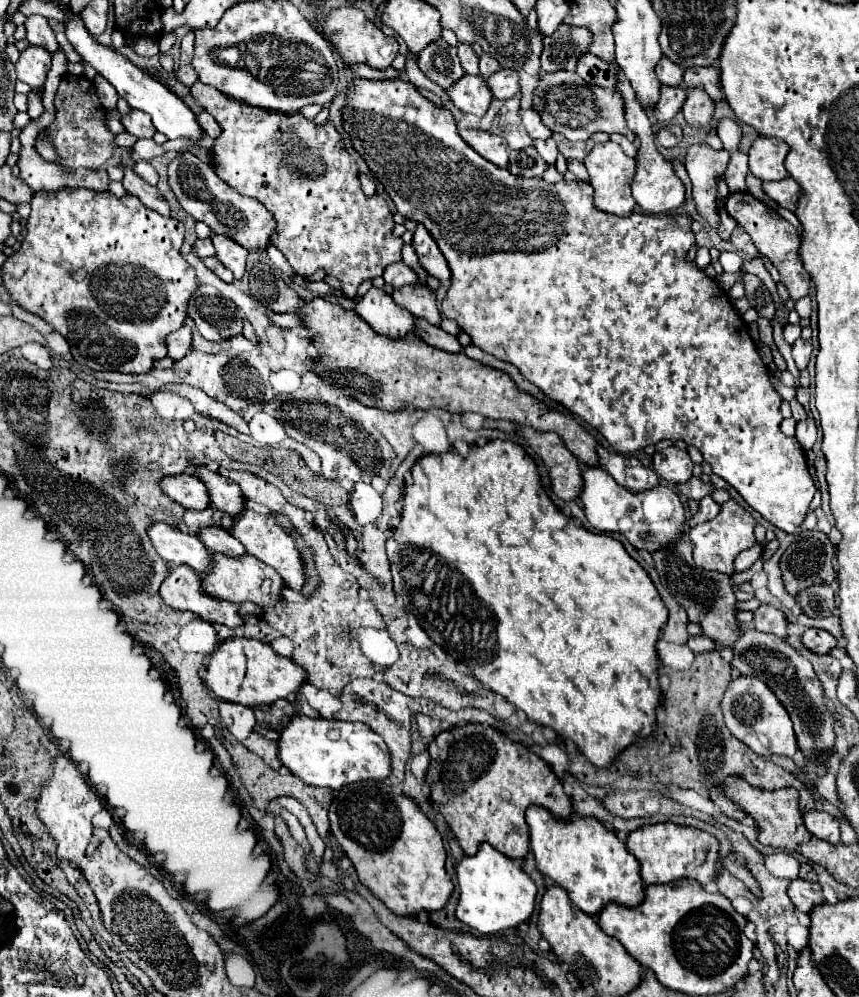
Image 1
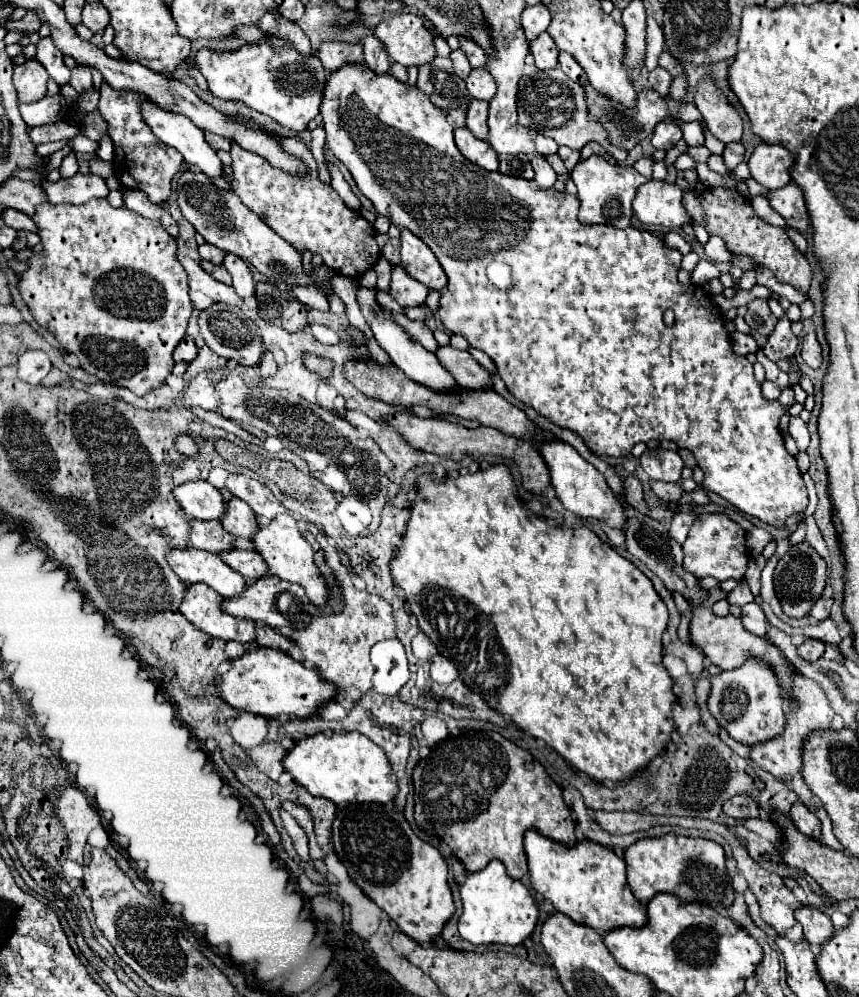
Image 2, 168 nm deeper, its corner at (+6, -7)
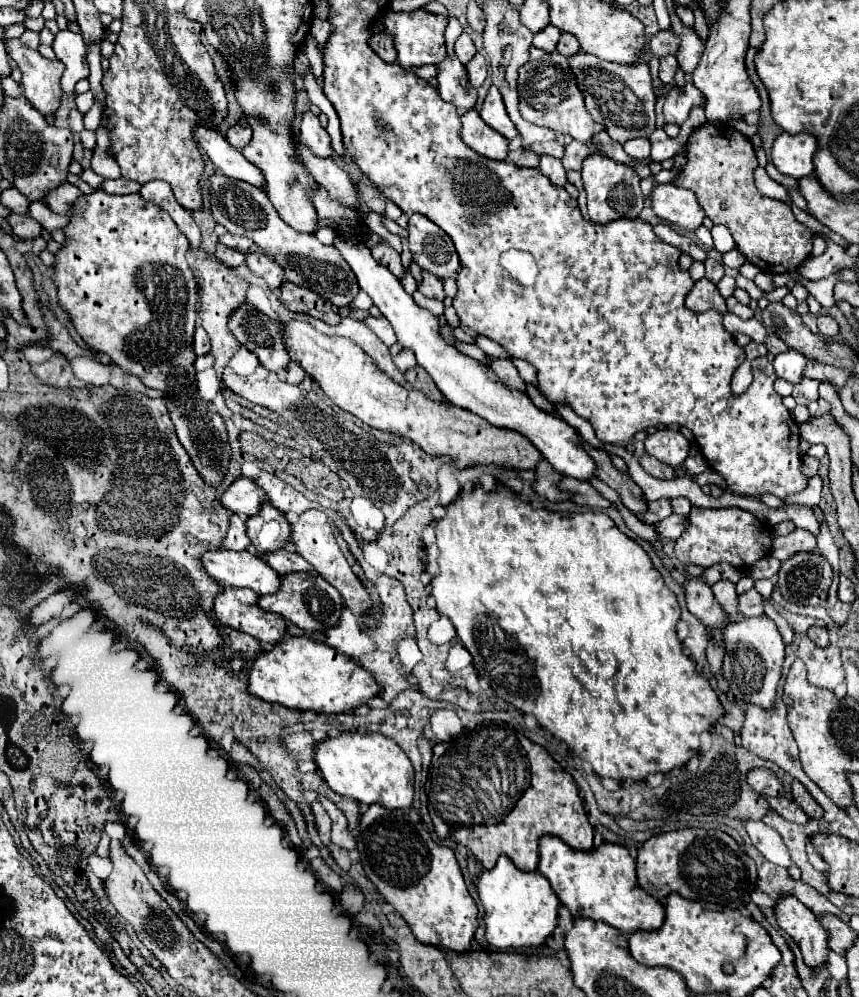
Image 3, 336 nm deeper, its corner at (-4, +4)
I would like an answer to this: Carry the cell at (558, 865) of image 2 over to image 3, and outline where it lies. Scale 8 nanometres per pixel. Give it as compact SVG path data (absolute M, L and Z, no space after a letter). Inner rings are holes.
M543 836L539 840L537 870L551 882L557 898L569 908L573 918L599 920L627 934L659 930L663 926L665 910L639 886L635 876L635 860L623 846L601 844L599 848L577 852L555 836Z

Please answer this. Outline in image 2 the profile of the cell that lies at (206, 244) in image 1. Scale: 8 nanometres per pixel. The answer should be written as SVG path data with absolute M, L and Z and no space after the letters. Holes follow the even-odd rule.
M205 243L205 245L199 247L199 255L201 255L201 259L211 261L213 265L221 265L221 261L223 261L223 257L225 257L225 251L221 251L221 249Z

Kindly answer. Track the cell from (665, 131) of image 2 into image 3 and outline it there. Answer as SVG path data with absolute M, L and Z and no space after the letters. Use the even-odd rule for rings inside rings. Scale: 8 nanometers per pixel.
M685 82L683 86L675 86L665 98L665 106L663 106L665 122L683 124L687 120L691 108L703 106L703 102L705 102L703 92L697 90L691 82Z

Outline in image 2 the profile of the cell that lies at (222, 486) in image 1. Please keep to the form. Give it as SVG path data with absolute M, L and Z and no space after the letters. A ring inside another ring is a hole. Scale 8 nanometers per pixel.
M231 497L225 503L225 513L221 517L221 525L233 535L233 537L245 537L251 539L257 531L255 513L249 509L249 505L237 497Z

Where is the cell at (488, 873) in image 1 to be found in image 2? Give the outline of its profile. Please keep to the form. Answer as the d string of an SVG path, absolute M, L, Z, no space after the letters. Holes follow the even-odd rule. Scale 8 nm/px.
M497 859L489 861L485 869L469 873L459 889L463 913L459 917L459 935L475 945L481 943L507 943L519 945L535 929L539 911L531 891L517 879L505 873L505 865Z

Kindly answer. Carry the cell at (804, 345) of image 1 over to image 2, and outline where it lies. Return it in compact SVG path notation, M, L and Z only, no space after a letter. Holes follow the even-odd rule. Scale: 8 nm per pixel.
M807 333L803 337L803 343L801 343L801 359L809 367L813 367L813 369L817 369L821 365L821 347L819 347L819 343L815 339L815 333Z

